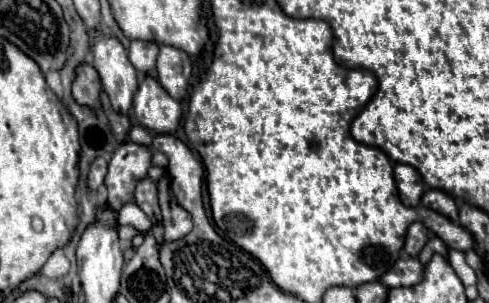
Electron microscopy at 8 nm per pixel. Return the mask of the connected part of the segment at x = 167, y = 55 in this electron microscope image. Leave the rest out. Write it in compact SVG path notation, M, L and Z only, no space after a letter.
M161 46L157 58L157 80L169 92L171 98L181 100L191 78L193 60L187 52L171 46Z

